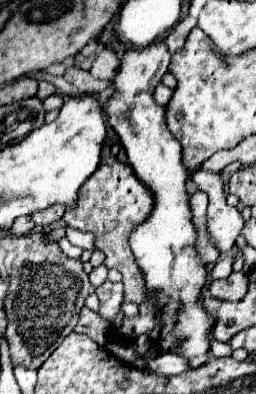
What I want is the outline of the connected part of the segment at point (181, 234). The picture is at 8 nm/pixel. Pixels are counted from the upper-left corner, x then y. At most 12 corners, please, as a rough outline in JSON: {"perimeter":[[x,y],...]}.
{"perimeter":[[165,42],[131,48],[105,106],[155,208],[129,238],[157,294],[115,332],[207,362],[181,146],[153,90]]}

